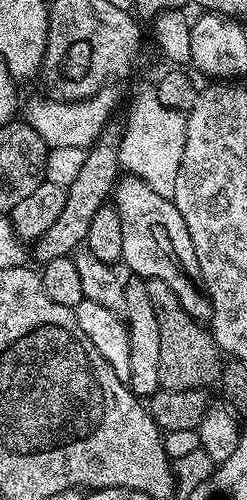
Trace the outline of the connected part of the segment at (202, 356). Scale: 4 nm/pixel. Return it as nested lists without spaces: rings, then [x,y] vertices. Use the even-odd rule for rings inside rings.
[[[148,279],[145,281],[147,295],[151,297],[151,307],[155,309],[155,319],[159,321],[159,383],[161,389],[171,391],[191,391],[192,389],[208,390],[209,385],[216,386],[223,368],[223,354],[215,343],[212,332],[202,322],[195,320],[179,303],[175,291],[163,279]]]

